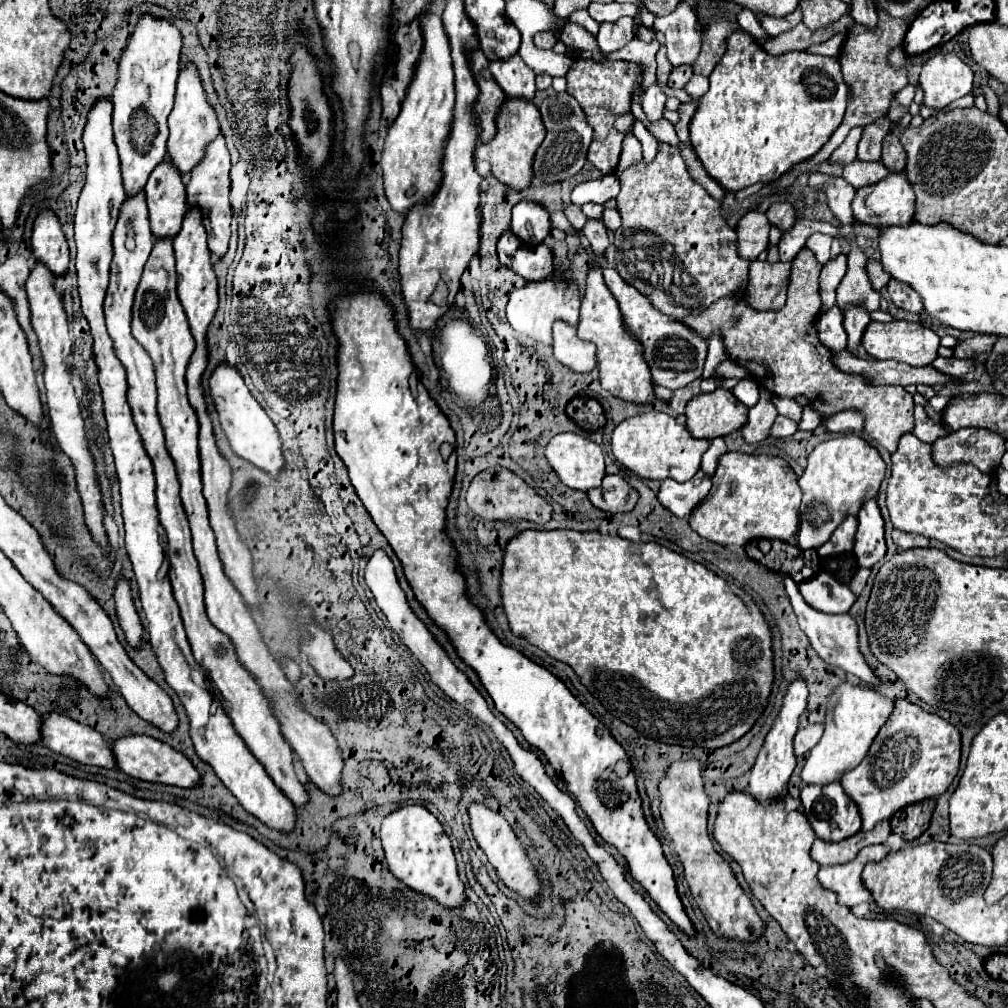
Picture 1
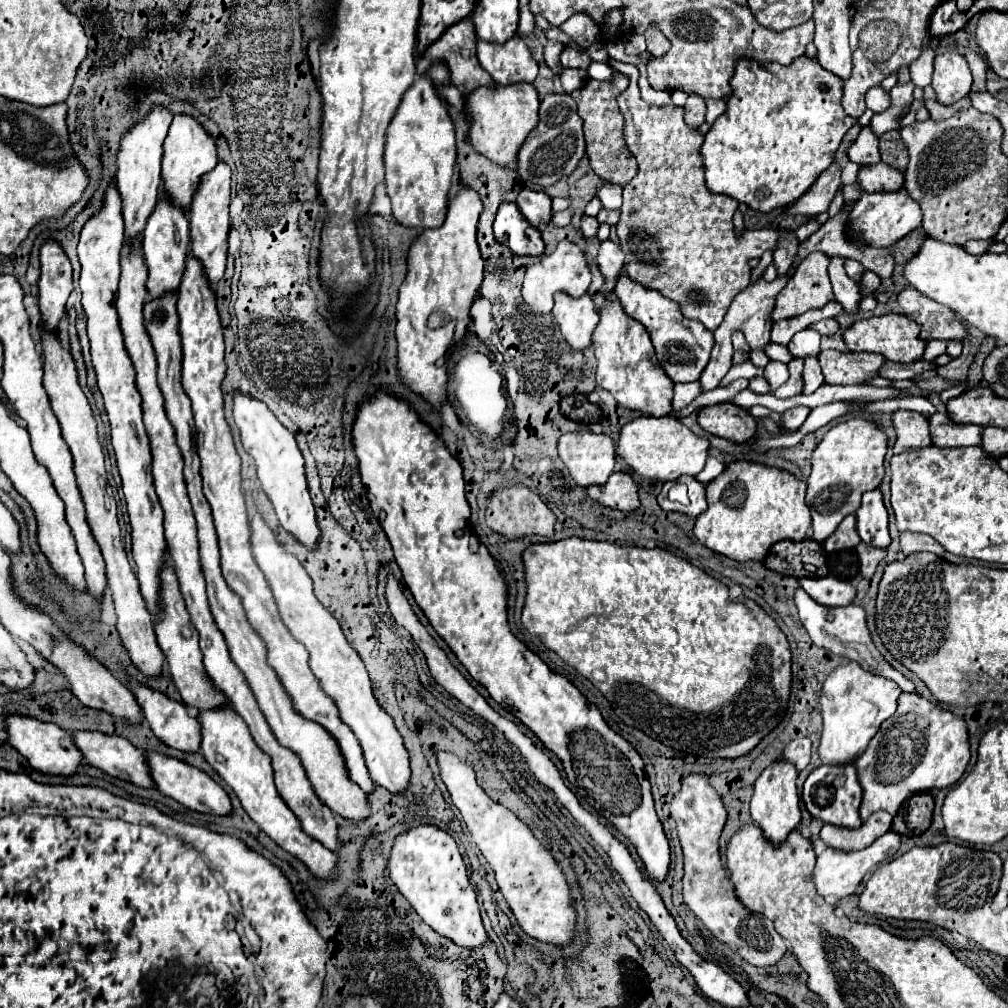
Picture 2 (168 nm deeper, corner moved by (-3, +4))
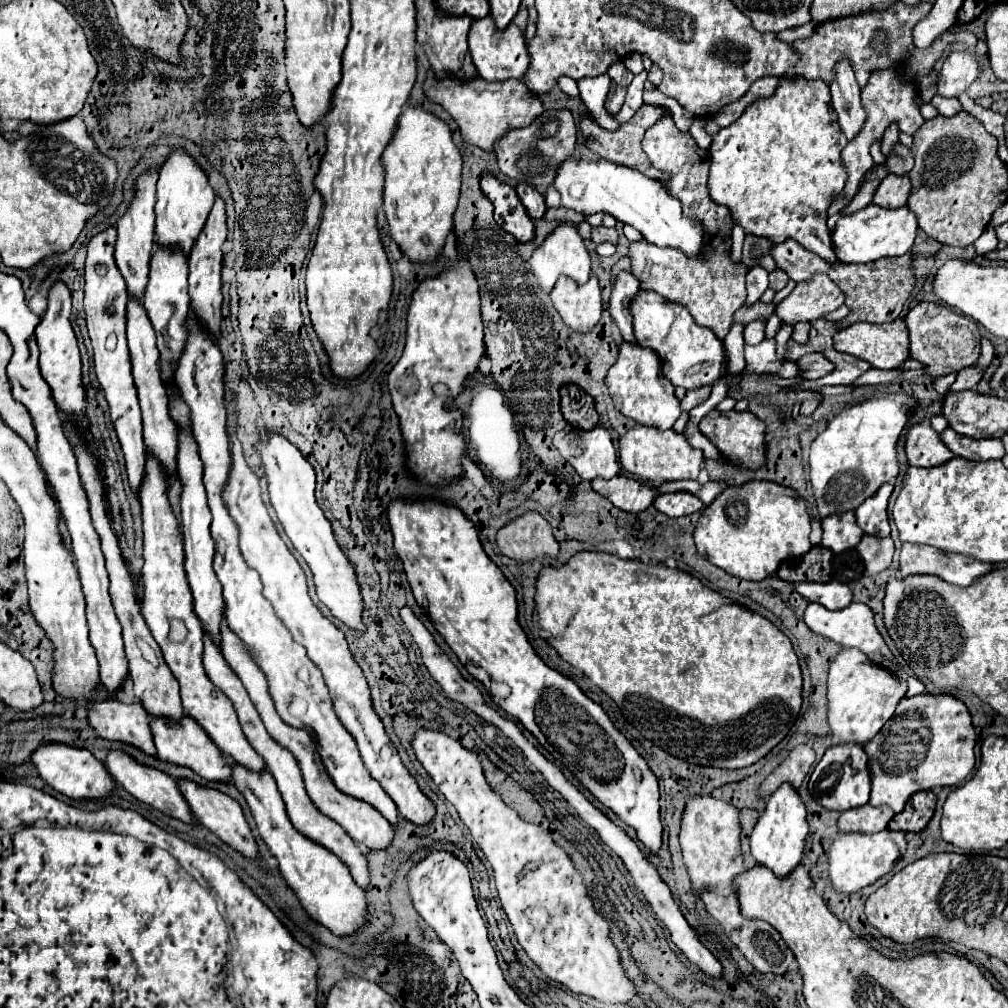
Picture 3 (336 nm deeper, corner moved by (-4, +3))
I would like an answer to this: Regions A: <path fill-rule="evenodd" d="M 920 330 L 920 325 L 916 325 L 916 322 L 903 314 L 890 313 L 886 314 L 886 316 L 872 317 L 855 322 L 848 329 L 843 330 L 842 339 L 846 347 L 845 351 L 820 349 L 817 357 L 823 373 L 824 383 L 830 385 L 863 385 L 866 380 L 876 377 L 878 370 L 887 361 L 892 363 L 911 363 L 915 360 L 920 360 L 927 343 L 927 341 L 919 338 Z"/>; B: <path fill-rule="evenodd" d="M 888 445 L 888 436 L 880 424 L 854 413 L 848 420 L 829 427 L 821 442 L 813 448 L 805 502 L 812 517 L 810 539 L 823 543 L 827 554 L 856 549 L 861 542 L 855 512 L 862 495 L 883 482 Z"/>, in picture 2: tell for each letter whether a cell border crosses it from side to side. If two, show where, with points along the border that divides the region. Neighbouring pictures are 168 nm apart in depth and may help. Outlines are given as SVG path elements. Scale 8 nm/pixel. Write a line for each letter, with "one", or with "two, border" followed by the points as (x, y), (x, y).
A: two, border (846, 350), (854, 349), (878, 353), (886, 361)
B: two, border (854, 514), (849, 513), (823, 543)

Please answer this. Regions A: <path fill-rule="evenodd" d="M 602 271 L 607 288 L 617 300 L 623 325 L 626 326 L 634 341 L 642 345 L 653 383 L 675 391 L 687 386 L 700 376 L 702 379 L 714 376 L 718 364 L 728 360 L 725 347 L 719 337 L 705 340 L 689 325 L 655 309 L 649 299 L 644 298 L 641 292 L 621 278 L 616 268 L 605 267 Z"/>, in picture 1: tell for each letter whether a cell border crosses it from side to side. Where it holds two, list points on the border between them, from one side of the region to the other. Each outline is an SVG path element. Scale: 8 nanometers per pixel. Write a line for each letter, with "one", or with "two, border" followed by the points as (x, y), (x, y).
A: two, border (708, 340), (708, 350), (701, 376)

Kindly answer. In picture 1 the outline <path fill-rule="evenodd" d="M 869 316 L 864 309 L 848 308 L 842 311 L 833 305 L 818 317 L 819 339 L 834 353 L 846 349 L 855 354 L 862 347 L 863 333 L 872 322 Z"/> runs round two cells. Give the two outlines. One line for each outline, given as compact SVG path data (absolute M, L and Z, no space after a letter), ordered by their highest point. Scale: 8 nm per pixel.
M837 305L825 310L818 317L817 330L819 339L834 353L846 349L848 335L843 320L843 311L838 309Z
M860 308L845 309L843 314L843 325L848 335L846 350L855 354L858 348L862 347L863 333L865 333L865 329L869 327L872 321L869 318L870 315Z

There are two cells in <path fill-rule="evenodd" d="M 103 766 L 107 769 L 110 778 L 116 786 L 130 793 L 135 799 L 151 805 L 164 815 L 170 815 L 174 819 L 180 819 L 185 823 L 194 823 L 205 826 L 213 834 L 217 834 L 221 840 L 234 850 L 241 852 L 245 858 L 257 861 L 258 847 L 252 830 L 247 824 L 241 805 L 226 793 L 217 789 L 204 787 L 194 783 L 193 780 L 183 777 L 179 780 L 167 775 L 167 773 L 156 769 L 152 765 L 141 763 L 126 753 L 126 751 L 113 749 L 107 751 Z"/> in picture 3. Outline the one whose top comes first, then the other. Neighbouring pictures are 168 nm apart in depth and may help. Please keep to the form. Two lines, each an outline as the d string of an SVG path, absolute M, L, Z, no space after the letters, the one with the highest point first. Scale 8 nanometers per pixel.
M113 749L112 751L107 751L102 762L116 786L122 787L123 790L130 793L135 799L146 805L151 805L151 807L158 809L158 811L162 811L164 815L170 815L174 819L180 819L185 823L194 823L191 810L189 810L185 798L179 792L178 780L175 780L175 778L156 769L152 765L137 761L132 755L123 750Z
M183 777L178 780L179 792L185 798L185 801L191 810L194 822L205 826L213 834L217 834L221 840L234 850L241 852L245 858L257 861L258 847L255 842L252 830L247 824L246 817L244 817L241 805L235 799L231 798L226 793L221 793L217 789L211 787L204 787L194 783L193 780Z

